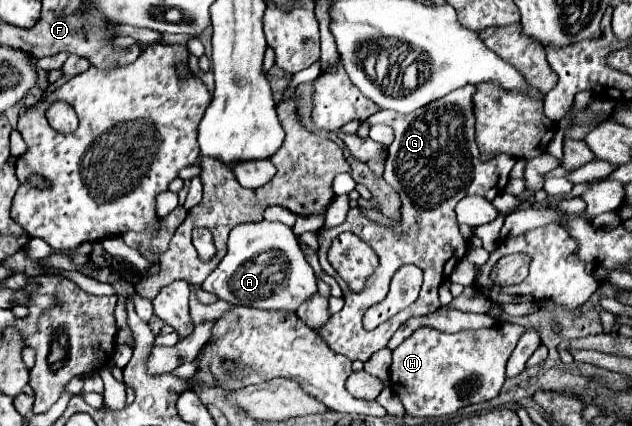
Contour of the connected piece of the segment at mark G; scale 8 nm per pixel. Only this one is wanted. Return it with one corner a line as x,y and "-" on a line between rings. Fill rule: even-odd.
464,86
448,96
428,104
426,108
418,108
412,114
396,114
382,110
376,116
368,118
366,124
388,124
394,128
394,140
388,146
388,162
384,168
384,176
390,176
390,184
402,194
402,220
398,226
386,228
370,222
364,218
356,208
352,208
346,216
346,220
330,228
320,244
318,258
326,274
334,276
344,294
344,308
338,314
332,314
328,324
322,326
320,334
324,342
338,354
350,358
350,360
362,360
366,362
374,352
384,348
392,334
404,324
408,318
432,314
440,308
438,302
438,286
450,276
454,266
464,258
468,244
466,238
458,232
454,206
466,198
466,196
482,196
486,200
494,200
498,194
504,192
508,174
516,162
516,158
510,156
496,156
488,162
480,160
478,148
474,142
474,114
472,114
472,94
476,92
474,86
-
342,232
352,232
360,240
364,240
380,258
380,266
374,271
366,284
366,288
360,293
354,293
348,285
340,278
332,264
326,258
326,252
332,244
332,240
-
402,264
414,264
422,268
424,272
424,284
420,290
418,300
414,302
414,308
402,310
390,320
386,320
376,330
368,332
362,326
362,316
368,306
382,302
388,294
388,284
394,272

